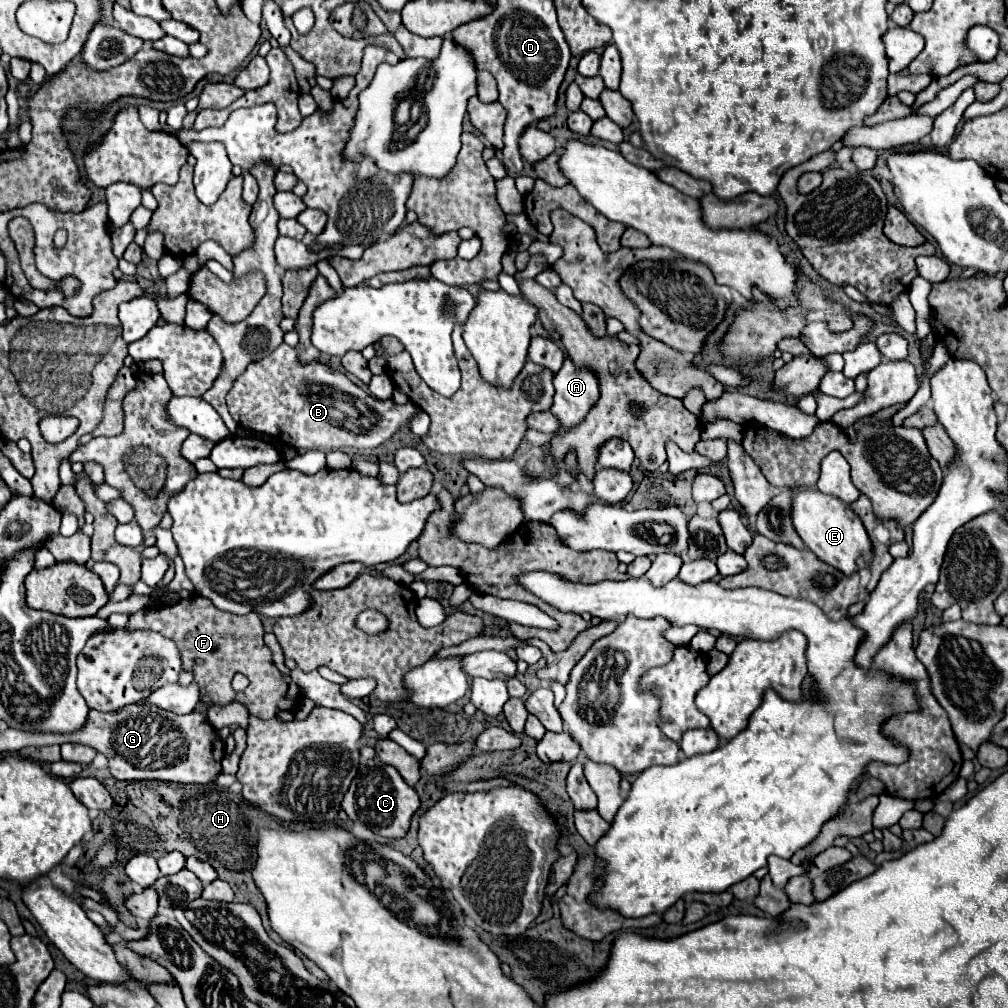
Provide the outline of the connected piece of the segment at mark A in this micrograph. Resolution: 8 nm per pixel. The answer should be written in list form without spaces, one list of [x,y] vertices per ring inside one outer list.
[[[566,358],[554,374],[554,404],[550,412],[560,420],[562,428],[572,428],[584,420],[598,400],[598,376],[588,366],[576,366]]]

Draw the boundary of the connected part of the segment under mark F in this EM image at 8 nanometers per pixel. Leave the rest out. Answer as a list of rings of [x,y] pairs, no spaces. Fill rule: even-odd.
[[[196,594],[174,606],[160,606],[156,610],[144,608],[130,616],[128,628],[150,628],[170,640],[176,640],[182,654],[182,668],[194,672],[194,682],[212,698],[210,704],[240,700],[250,714],[262,720],[274,718],[280,710],[292,710],[296,706],[296,700],[286,698],[288,682],[272,662],[272,652],[264,644],[264,628],[256,612],[244,616],[220,612],[212,600]],[[236,672],[244,672],[250,680],[246,692],[232,690],[230,682]]]

